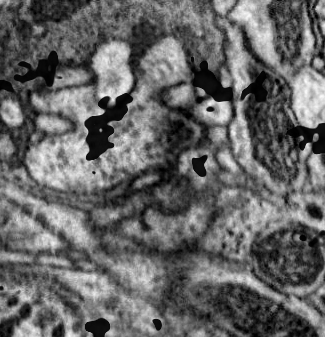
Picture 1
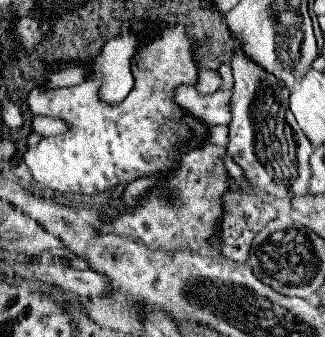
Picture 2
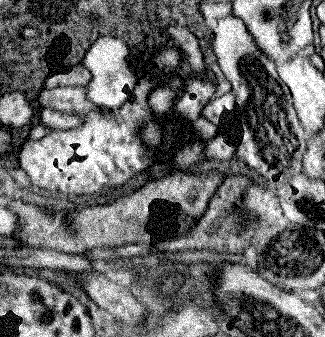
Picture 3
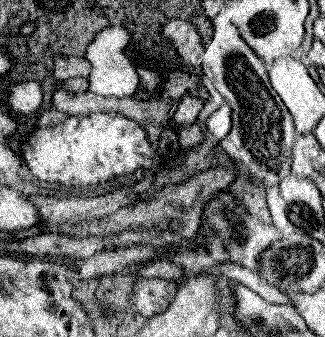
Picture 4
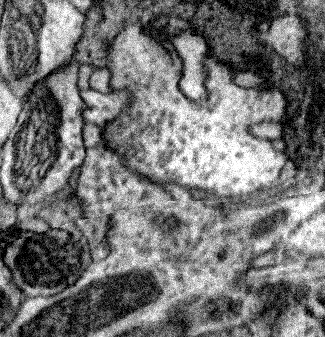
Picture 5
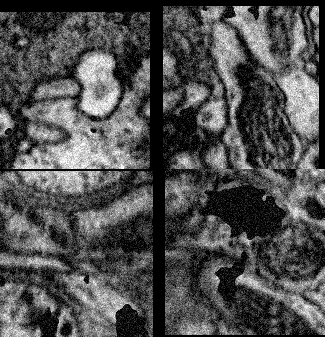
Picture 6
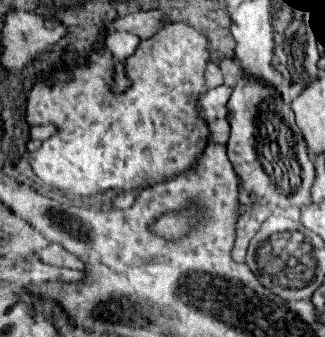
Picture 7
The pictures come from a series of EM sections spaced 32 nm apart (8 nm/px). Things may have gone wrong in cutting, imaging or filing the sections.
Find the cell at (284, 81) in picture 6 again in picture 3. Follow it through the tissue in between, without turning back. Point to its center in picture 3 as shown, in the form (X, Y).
(313, 95)

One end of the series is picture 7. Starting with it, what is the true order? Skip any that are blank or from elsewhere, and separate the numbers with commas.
7, 5, 2, 1, 6, 3, 4

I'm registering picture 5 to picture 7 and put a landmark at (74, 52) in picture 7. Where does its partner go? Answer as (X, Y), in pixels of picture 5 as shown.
(237, 54)

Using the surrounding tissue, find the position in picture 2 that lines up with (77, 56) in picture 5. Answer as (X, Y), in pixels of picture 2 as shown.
(234, 54)

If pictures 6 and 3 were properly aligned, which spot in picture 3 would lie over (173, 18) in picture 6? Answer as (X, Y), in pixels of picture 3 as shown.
(180, 13)

